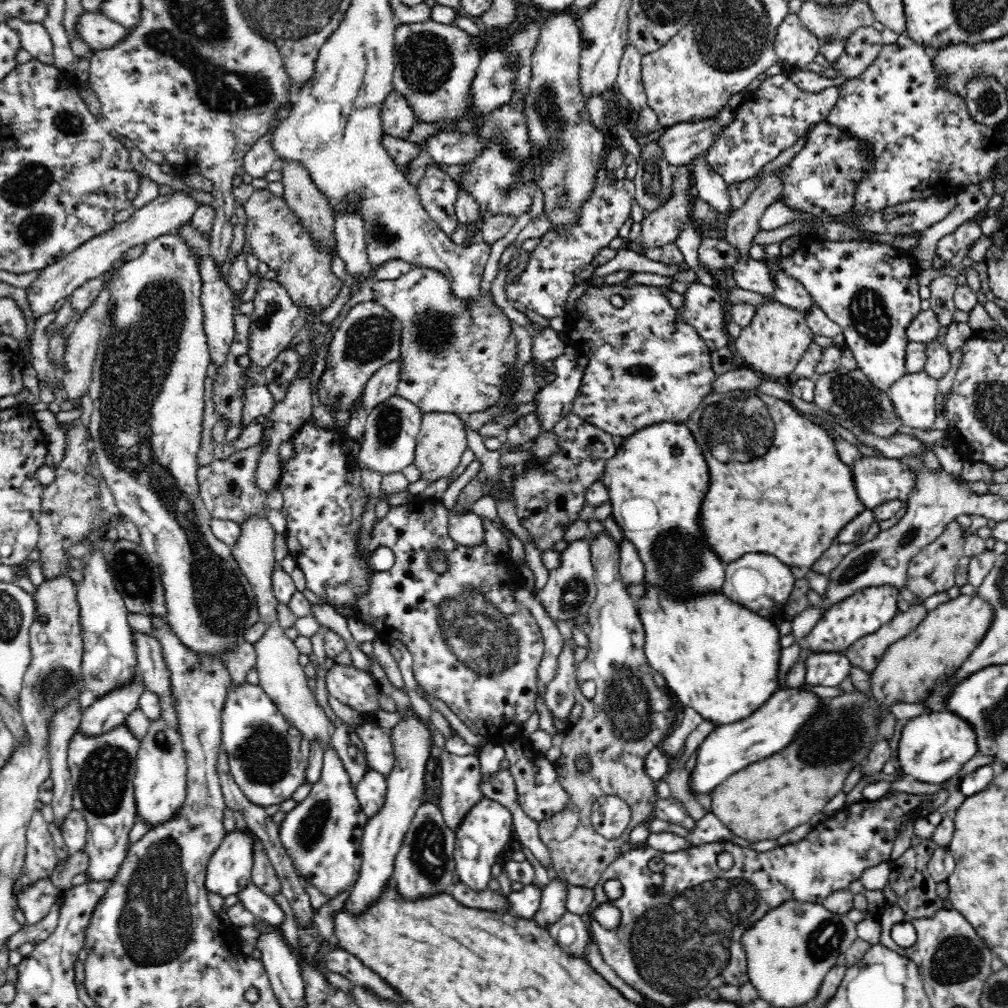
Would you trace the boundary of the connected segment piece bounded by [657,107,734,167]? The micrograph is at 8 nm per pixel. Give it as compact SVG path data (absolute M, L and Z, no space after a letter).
M726 107L716 119L683 122L667 128L657 137L658 149L667 163L676 166L690 165L698 156L707 154L714 139L734 120L733 109Z

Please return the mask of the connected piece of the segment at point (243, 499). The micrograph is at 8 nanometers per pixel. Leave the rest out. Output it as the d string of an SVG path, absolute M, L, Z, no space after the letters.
M256 444L236 451L226 459L216 459L196 471L200 496L214 518L241 523L246 517L263 513L264 496L256 484L256 469L262 449L261 444Z

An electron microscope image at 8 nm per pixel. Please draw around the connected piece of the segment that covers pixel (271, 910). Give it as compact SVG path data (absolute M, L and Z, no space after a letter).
M249 883L244 890L237 894L239 902L247 908L255 918L261 918L266 923L278 928L286 920L286 914L271 896Z

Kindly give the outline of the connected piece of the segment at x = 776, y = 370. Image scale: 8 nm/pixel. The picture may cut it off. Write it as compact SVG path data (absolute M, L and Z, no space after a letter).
M768 300L756 308L752 322L742 328L740 336L734 339L734 348L747 368L763 377L772 380L780 377L793 378L796 364L800 362L808 346L813 344L814 336L804 314L775 300Z

